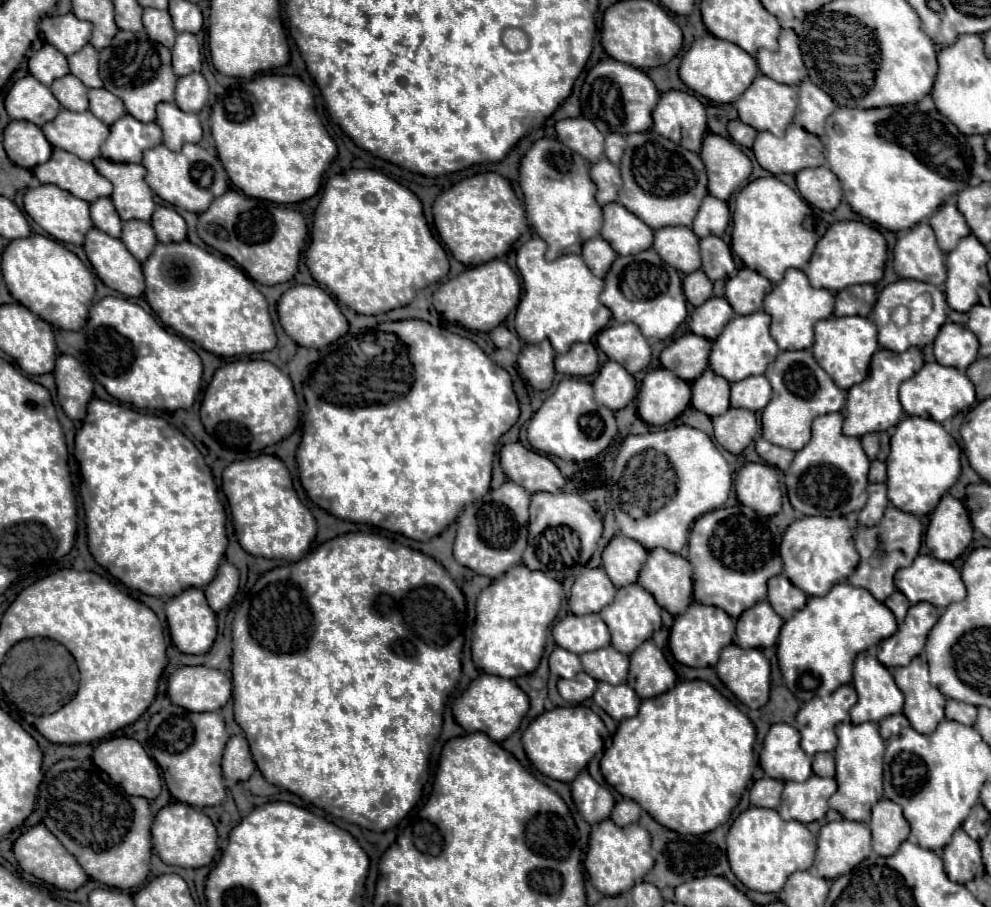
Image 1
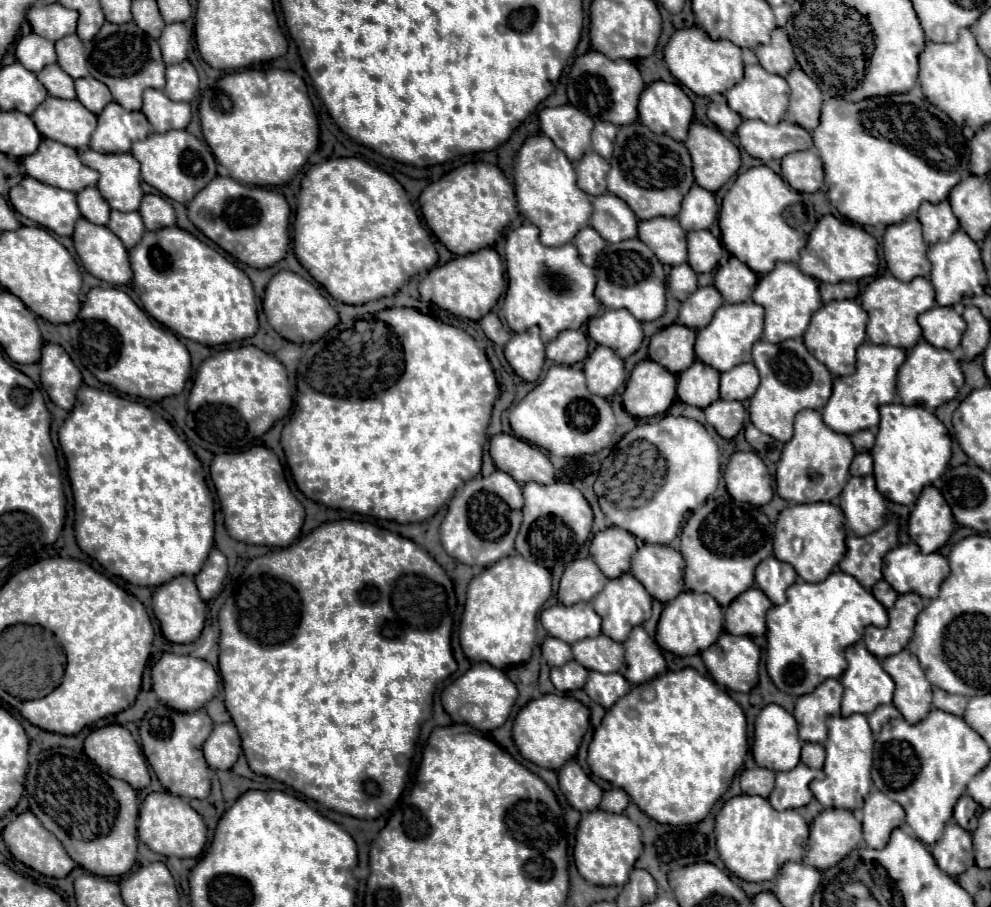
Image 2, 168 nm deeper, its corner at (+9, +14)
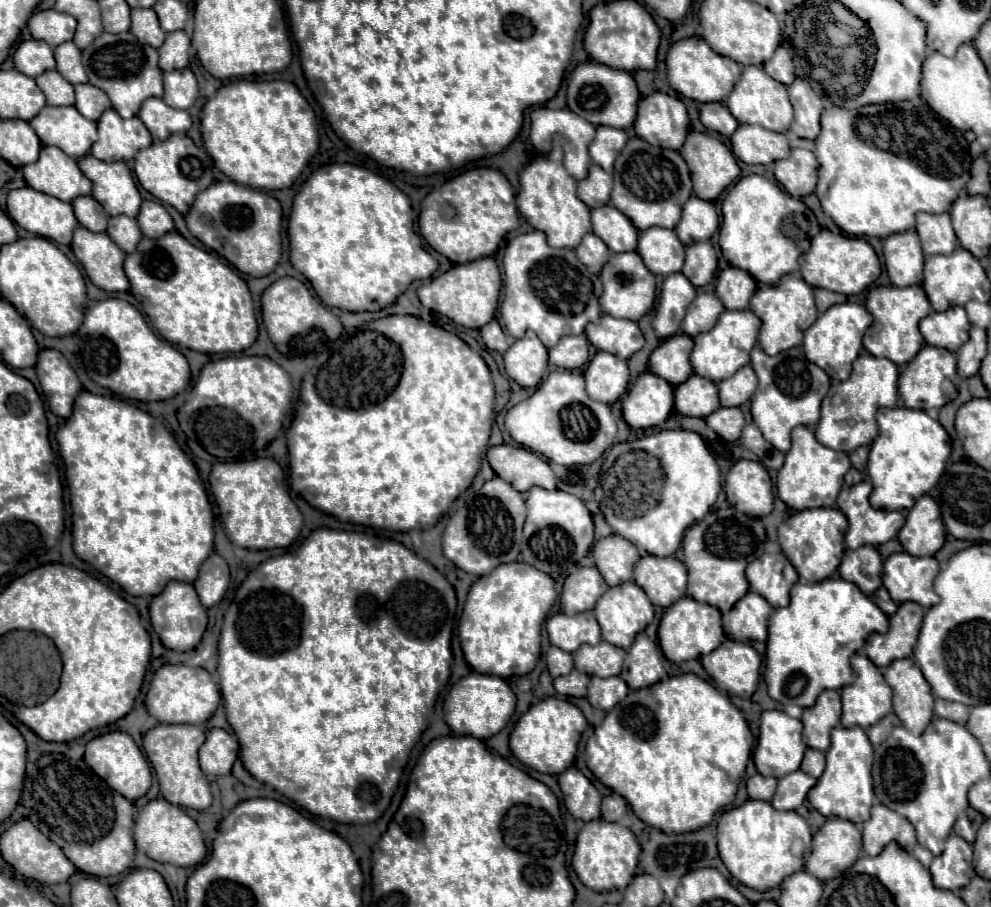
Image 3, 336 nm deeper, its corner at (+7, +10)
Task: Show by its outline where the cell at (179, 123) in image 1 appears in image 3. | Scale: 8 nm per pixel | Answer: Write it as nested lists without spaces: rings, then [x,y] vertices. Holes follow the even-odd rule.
[[[150,98],[142,104],[138,118],[146,124],[152,136],[166,140],[166,136],[182,134],[190,128],[192,120],[186,110],[176,110],[160,98]]]

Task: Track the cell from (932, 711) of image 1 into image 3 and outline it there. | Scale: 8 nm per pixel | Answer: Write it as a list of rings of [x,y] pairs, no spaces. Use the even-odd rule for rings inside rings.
[[[904,658],[894,660],[882,674],[894,692],[894,714],[910,732],[920,736],[932,720],[934,706],[932,690],[920,668],[910,658]]]

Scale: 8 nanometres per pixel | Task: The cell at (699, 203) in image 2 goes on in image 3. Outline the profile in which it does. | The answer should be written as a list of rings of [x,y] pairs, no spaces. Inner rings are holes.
[[[690,196],[690,200],[682,208],[682,218],[674,228],[682,244],[694,244],[694,240],[710,240],[710,236],[718,230],[718,212],[712,202],[702,200],[698,196]]]

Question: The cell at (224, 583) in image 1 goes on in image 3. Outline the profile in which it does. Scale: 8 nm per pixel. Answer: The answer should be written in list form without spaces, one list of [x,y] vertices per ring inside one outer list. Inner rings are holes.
[[[212,552],[206,562],[200,568],[200,576],[194,582],[194,588],[198,592],[198,598],[202,602],[202,606],[210,608],[216,602],[222,600],[222,596],[226,594],[230,582],[230,572],[228,572],[228,564],[224,562],[224,558],[216,552]]]

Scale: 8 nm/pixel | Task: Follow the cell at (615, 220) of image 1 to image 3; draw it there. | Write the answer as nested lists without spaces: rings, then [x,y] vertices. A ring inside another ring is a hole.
[[[610,204],[592,210],[592,230],[598,238],[604,240],[610,252],[618,254],[636,250],[638,230],[622,212]]]

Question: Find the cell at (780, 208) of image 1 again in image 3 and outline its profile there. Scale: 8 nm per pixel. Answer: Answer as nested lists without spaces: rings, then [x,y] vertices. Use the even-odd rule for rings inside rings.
[[[758,174],[738,180],[722,202],[718,242],[724,258],[768,286],[778,284],[782,276],[800,270],[798,258],[810,248],[810,242],[818,232],[818,220],[802,200],[790,198],[774,182]]]

